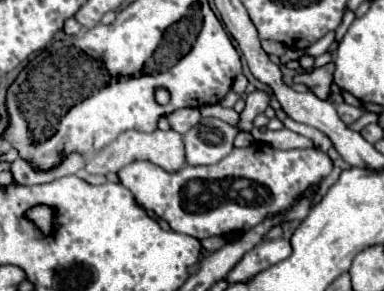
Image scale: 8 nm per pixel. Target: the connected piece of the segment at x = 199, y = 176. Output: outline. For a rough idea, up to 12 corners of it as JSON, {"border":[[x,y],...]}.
{"border":[[320,149],[216,165],[132,161],[120,183],[172,231],[248,231],[332,171]]}

